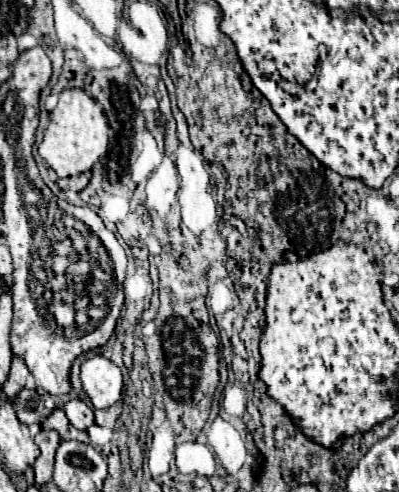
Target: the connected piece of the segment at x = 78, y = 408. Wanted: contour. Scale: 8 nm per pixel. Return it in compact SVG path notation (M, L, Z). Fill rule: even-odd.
M70 400L64 406L64 412L78 430L88 430L88 426L94 424L94 412L82 400Z

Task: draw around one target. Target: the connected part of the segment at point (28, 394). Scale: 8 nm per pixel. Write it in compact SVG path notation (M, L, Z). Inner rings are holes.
M24 388L16 400L16 414L20 422L30 426L46 420L50 416L50 410L44 406L44 400L36 390Z

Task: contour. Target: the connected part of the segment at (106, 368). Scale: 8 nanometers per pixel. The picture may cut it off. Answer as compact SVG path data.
M96 354L88 358L82 368L82 384L84 392L90 396L94 408L110 408L122 398L122 372L120 368L104 358L102 354Z

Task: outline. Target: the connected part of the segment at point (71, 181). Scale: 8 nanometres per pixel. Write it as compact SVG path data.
M78 174L78 176L72 176L72 178L60 180L58 184L60 184L62 188L68 188L68 190L74 190L74 192L80 192L82 188L86 188L86 184L88 184L88 176L86 176L86 174Z

